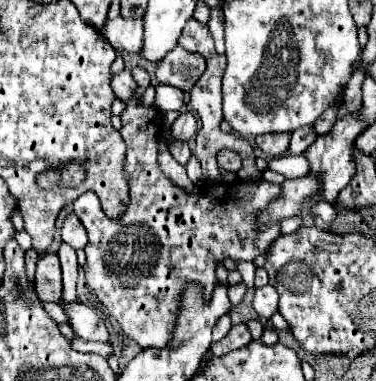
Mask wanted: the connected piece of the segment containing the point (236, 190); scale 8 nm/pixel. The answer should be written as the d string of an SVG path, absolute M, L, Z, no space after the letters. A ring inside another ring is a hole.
M145 68L131 70L137 92L127 102L125 112L121 114L123 128L121 136L127 144L127 164L125 172L129 176L131 186L131 202L129 210L121 220L111 220L101 212L99 200L93 192L81 194L73 202L73 212L79 216L89 234L89 244L85 246L87 262L83 266L87 282L91 290L97 294L101 304L109 310L109 314L119 322L123 332L135 340L143 348L165 348L169 340L173 340L173 324L177 322L177 312L181 308L183 292L189 284L197 284L203 290L203 300L209 304L209 296L213 296L213 288L217 284L215 268L223 264L227 258L233 262L255 260L265 252L265 248L281 234L281 224L257 224L257 212L267 208L277 196L281 196L279 184L265 184L265 180L235 180L221 184L203 184L199 194L191 194L179 186L175 186L159 168L159 130L163 124L161 110L155 106L143 106L141 98L149 86L149 72Z

